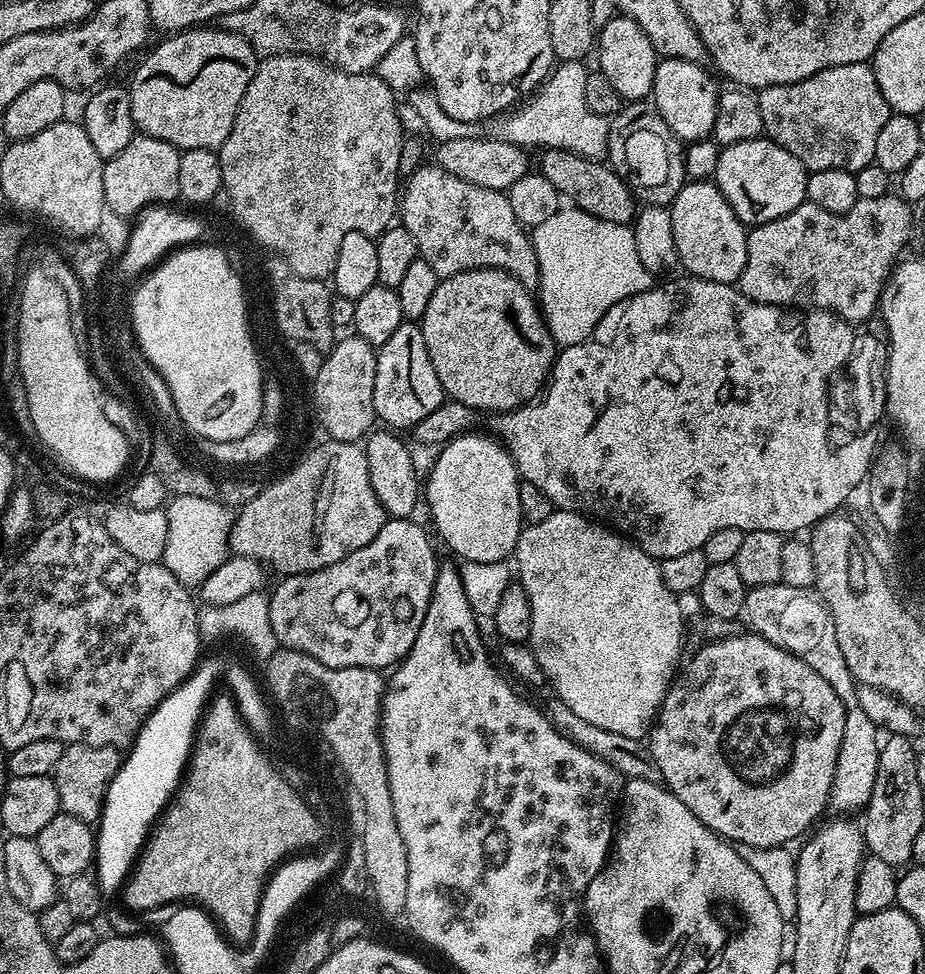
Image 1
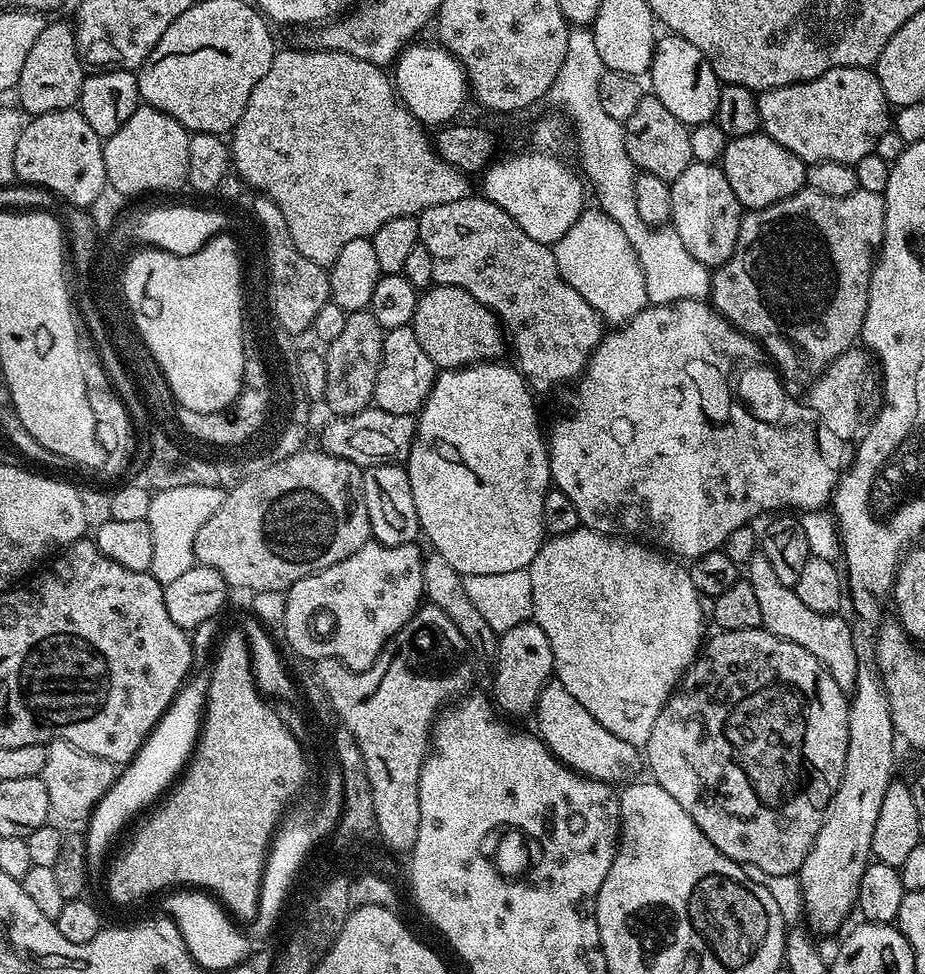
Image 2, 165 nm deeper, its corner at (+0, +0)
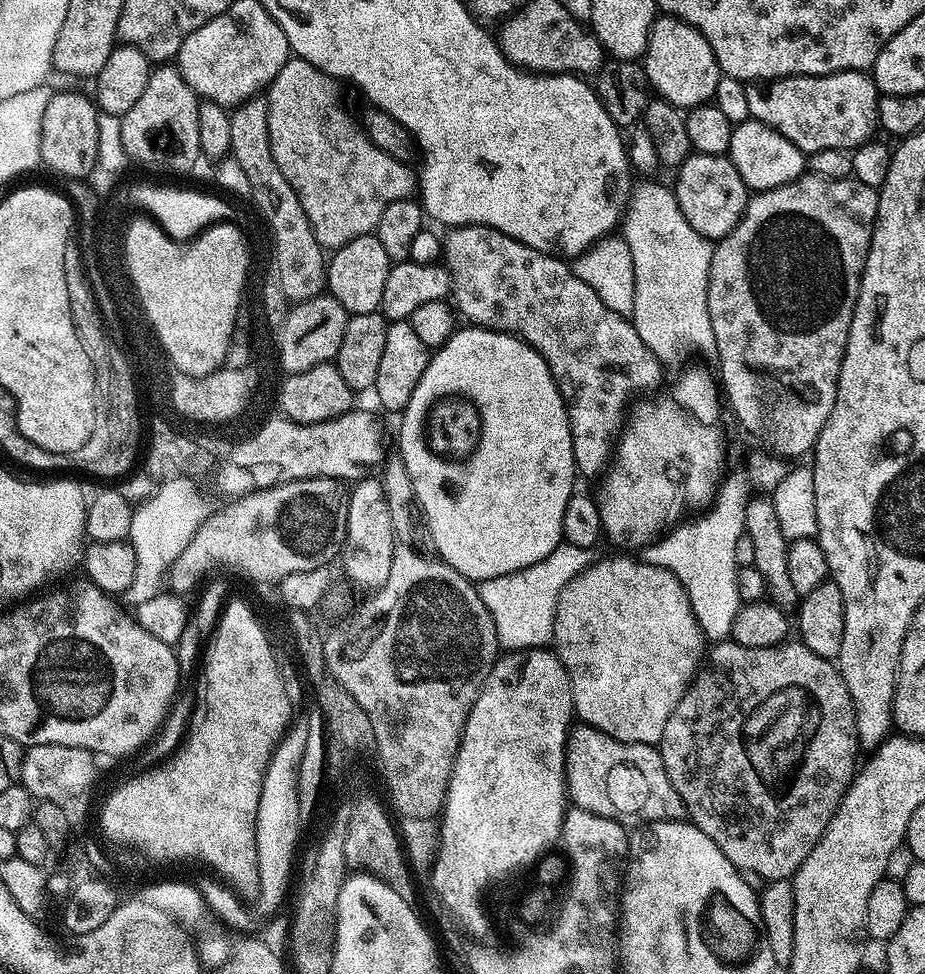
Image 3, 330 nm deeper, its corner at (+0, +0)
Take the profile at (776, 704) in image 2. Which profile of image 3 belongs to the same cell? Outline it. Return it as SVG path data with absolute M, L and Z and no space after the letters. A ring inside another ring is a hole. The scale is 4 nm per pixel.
M735 642L713 643L707 649L702 667L682 694L678 706L674 706L670 718L666 718L666 730L662 730L658 747L666 774L674 790L678 790L684 803L685 813L690 817L691 823L701 828L716 843L718 850L722 850L722 854L726 854L726 858L730 858L730 862L735 868L740 869L741 873L753 872L766 882L787 880L795 876L798 866L806 862L806 854L814 850L826 826L830 826L830 818L834 818L842 798L848 793L853 776L858 771L856 711L852 705L850 690L846 690L846 682L840 677L840 669L833 661L814 654L814 650L810 650L805 644L799 642L785 642L765 648L742 646Z

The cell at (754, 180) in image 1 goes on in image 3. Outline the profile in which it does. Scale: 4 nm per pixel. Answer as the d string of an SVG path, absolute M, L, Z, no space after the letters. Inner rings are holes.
M751 118L733 127L726 155L738 170L744 185L753 193L786 186L806 172L806 153L802 149L794 146L790 138L782 138L778 130Z

